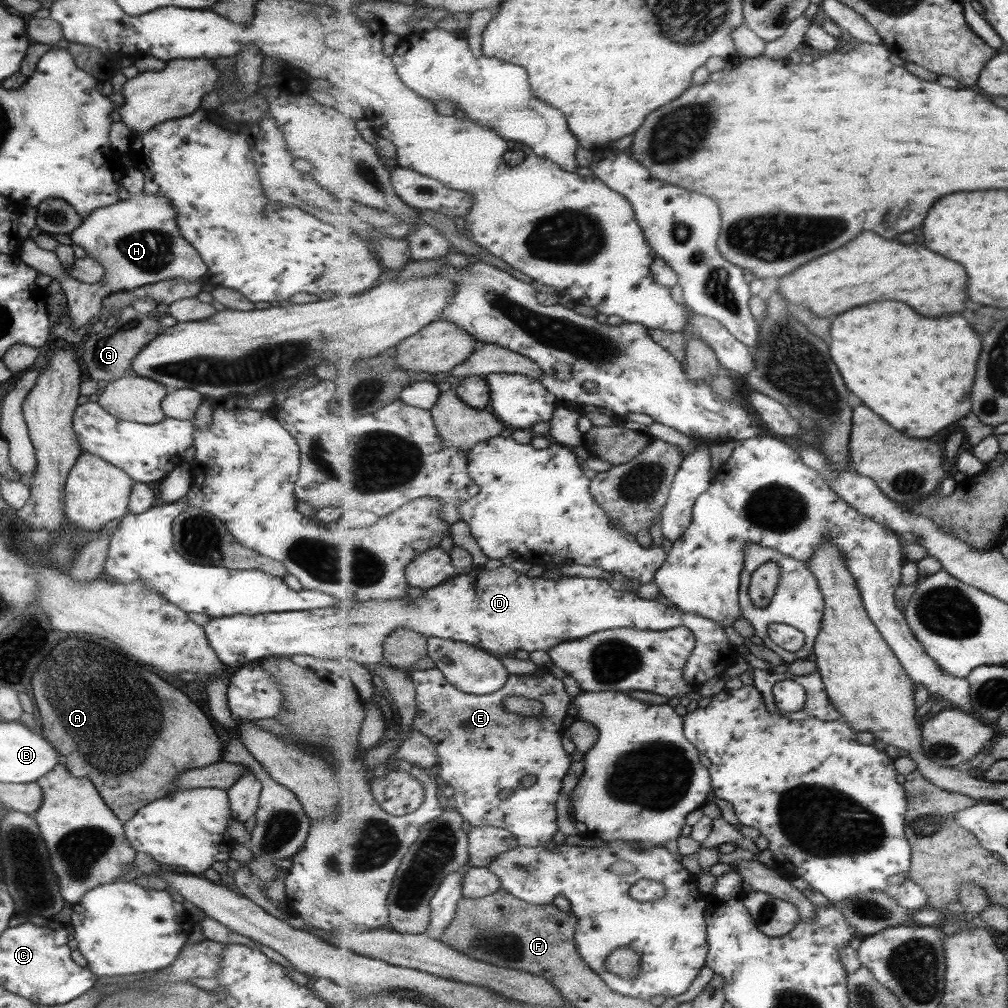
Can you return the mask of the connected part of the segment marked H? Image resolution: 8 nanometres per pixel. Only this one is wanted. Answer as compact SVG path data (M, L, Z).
M139 193L120 199L119 202L97 208L82 219L69 234L71 244L80 246L87 257L96 260L104 268L104 277L95 284L81 284L67 276L54 251L41 250L31 238L21 241L16 251L17 257L38 273L58 280L67 298L66 312L71 328L83 328L102 306L101 299L113 292L133 290L144 284L159 282L168 278L200 280L207 267L199 258L196 250L183 240L175 224L175 213L164 196L147 196Z

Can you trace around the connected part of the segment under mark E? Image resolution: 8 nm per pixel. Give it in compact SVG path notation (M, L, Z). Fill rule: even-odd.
M437 667L425 670L415 669L410 677L413 679L416 686L416 700L419 702L418 714L419 716L423 716L423 718L426 718L425 720L415 720L415 726L413 726L413 728L428 735L428 737L432 740L432 743L436 746L440 756L438 771L443 781L454 789L454 808L463 815L463 818L467 822L467 826L497 826L499 828L510 830L518 839L519 847L525 846L535 848L539 846L546 846L547 842L554 840L555 835L559 830L557 827L557 798L561 796L563 779L567 776L570 766L572 765L571 760L573 760L571 754L569 754L569 752L563 748L563 744L561 744L561 737L565 734L566 729L565 719L567 719L567 715L569 714L567 710L569 710L569 704L571 704L571 696L567 694L567 690L565 690L565 686L563 686L561 679L556 678L551 671L545 672L545 676L535 676L535 674L532 673L529 673L528 675L513 674L510 675L506 685L493 694L467 694L466 692L459 690L454 684L451 684L446 679L446 675L443 674L443 671L439 670ZM508 696L527 697L542 702L544 706L544 715L521 716L520 714L509 712L504 705L504 700ZM529 774L533 774L536 780L534 784L525 788L521 785L521 778L525 778L525 776L529 776ZM505 788L512 790L512 793L507 797L507 799L501 799L499 798L499 792L501 792L501 790L505 790Z

